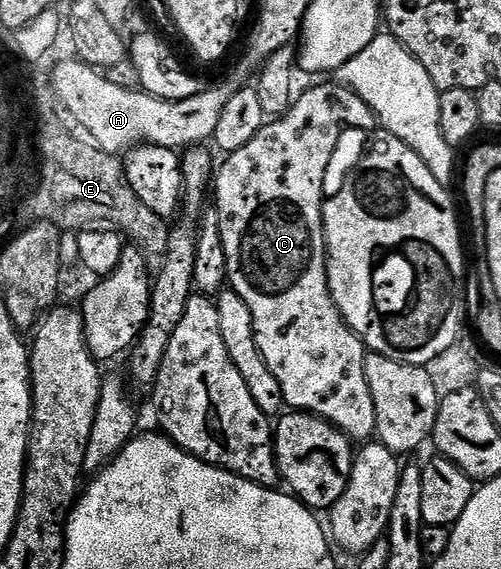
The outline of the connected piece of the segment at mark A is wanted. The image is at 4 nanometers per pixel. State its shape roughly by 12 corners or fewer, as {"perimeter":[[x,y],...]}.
{"perimeter":[[58,60],[64,112],[116,155],[204,146],[243,85],[168,102]]}

